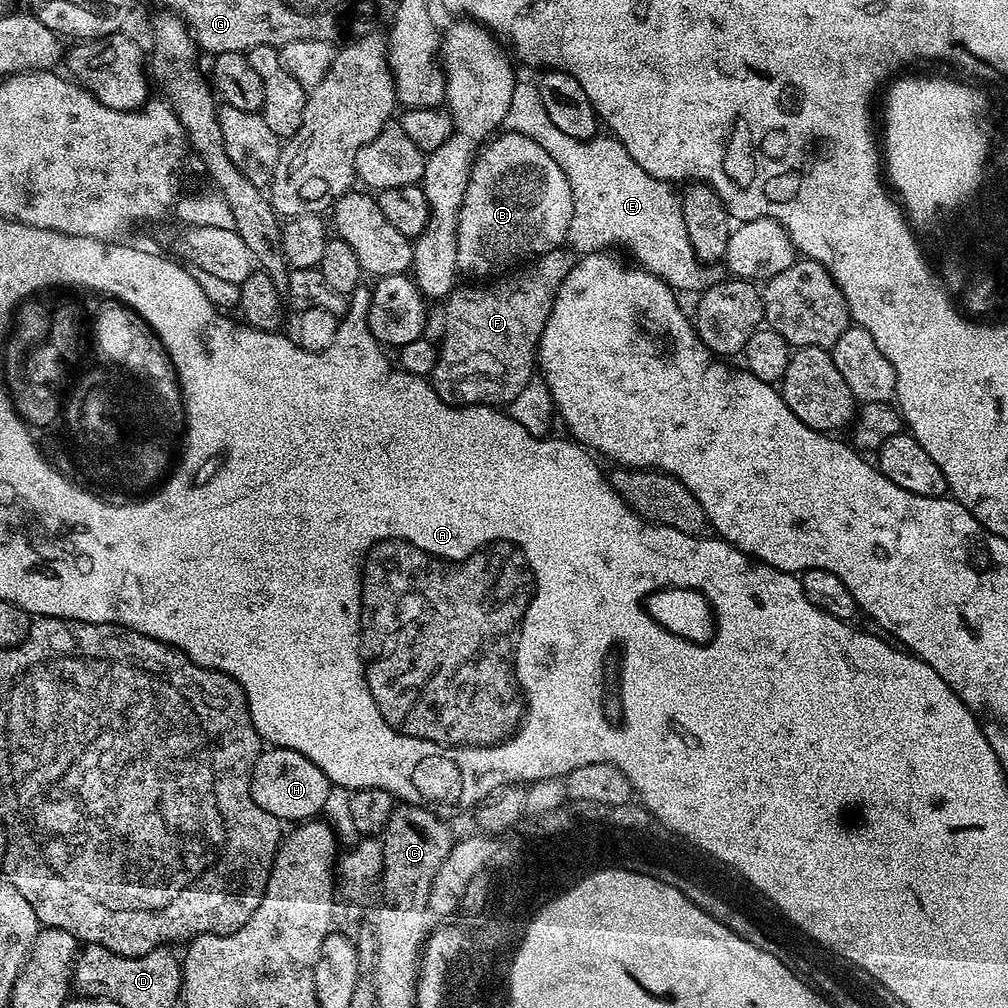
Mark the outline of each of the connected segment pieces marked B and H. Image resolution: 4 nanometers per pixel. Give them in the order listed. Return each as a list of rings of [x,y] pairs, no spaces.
[[[508,132],[502,136],[501,140],[493,139],[490,148],[485,147],[477,155],[460,215],[456,218],[456,267],[461,273],[469,272],[472,276],[488,276],[511,260],[520,260],[523,256],[535,258],[551,248],[561,247],[567,241],[573,216],[571,187],[548,151],[520,133]]]
[[[272,746],[261,751],[252,771],[252,797],[254,802],[258,802],[258,806],[266,814],[278,818],[281,822],[288,822],[288,820],[303,822],[319,817],[320,811],[328,804],[328,788],[330,789],[330,781],[326,773],[314,762],[310,762],[310,758],[306,758],[300,752],[295,752],[289,748]]]

